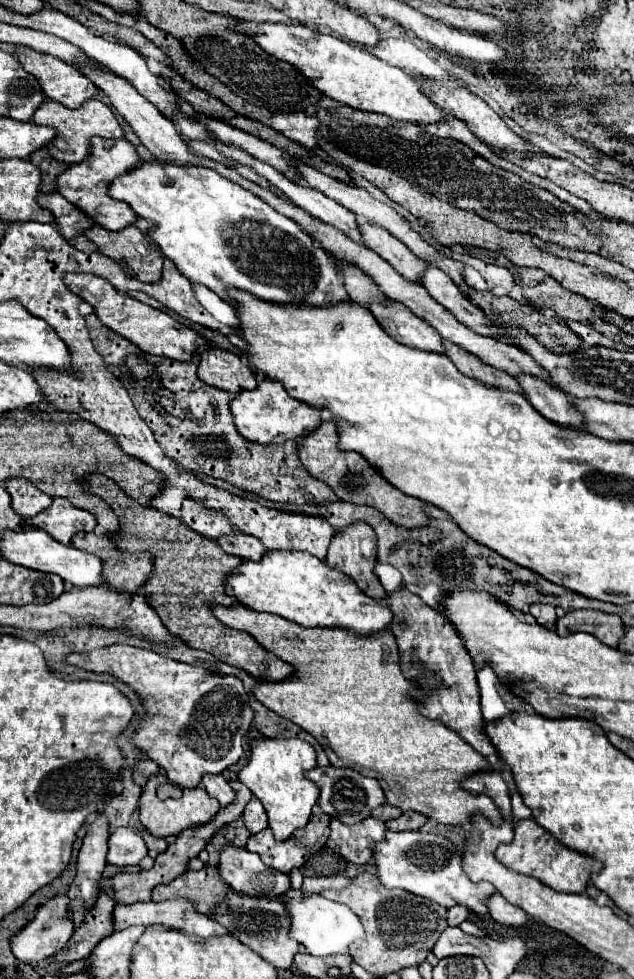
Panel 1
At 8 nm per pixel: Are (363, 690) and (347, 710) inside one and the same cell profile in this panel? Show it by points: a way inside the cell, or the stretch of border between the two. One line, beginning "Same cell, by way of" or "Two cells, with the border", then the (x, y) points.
Same cell, by way of (349, 694)

